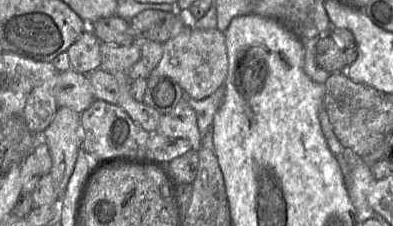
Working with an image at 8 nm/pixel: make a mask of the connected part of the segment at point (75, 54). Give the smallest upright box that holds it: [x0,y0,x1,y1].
[67,28,101,74]

